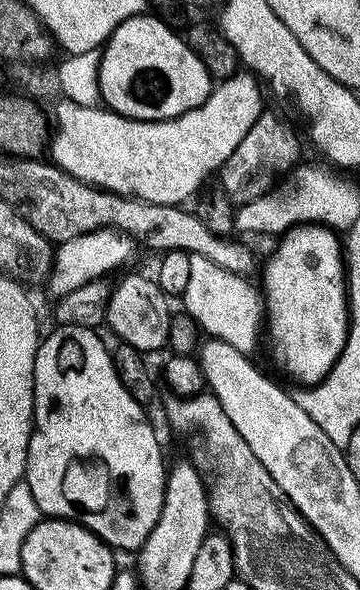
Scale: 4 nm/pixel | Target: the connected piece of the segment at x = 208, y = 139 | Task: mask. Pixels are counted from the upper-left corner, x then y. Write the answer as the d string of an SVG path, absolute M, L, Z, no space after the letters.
M248 72L235 73L230 78L220 79L202 106L191 108L178 118L169 118L166 122L140 122L125 118L122 114L114 114L108 108L84 106L62 99L55 108L49 156L53 164L66 174L89 186L96 186L98 190L160 206L181 206L188 203L185 201L208 180L212 170L213 173L220 171L231 152L239 148L243 136L251 132L251 124L255 124L255 120L259 120L263 113L260 89L262 87L254 75Z

